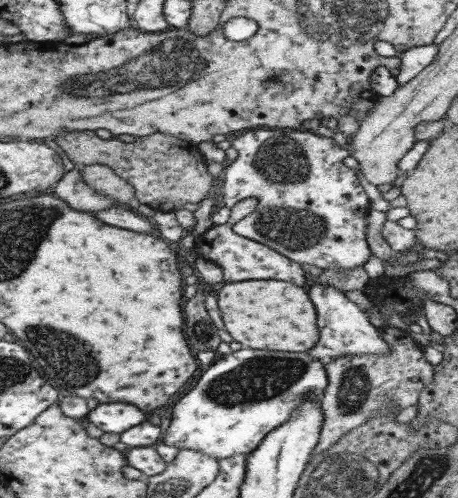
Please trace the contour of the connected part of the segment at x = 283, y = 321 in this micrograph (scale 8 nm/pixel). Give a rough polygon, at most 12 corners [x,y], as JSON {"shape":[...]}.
{"shape":[[239,281],[217,291],[233,341],[307,352],[319,332],[301,287]]}

